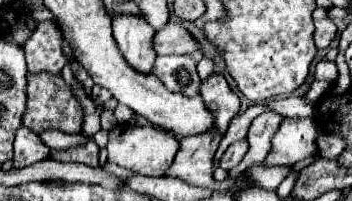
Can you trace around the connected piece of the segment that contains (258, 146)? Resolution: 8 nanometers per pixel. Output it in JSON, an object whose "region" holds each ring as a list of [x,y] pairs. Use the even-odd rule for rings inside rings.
{"region":[[[266,111],[260,113],[250,129],[248,129],[248,143],[250,143],[250,151],[246,153],[246,157],[242,159],[242,163],[238,163],[238,167],[234,167],[234,171],[228,173],[230,179],[236,179],[244,173],[246,167],[250,167],[252,163],[264,161],[266,155],[270,153],[270,139],[274,137],[274,131],[278,131],[278,123],[282,123],[282,115],[274,113],[274,111]]]}

